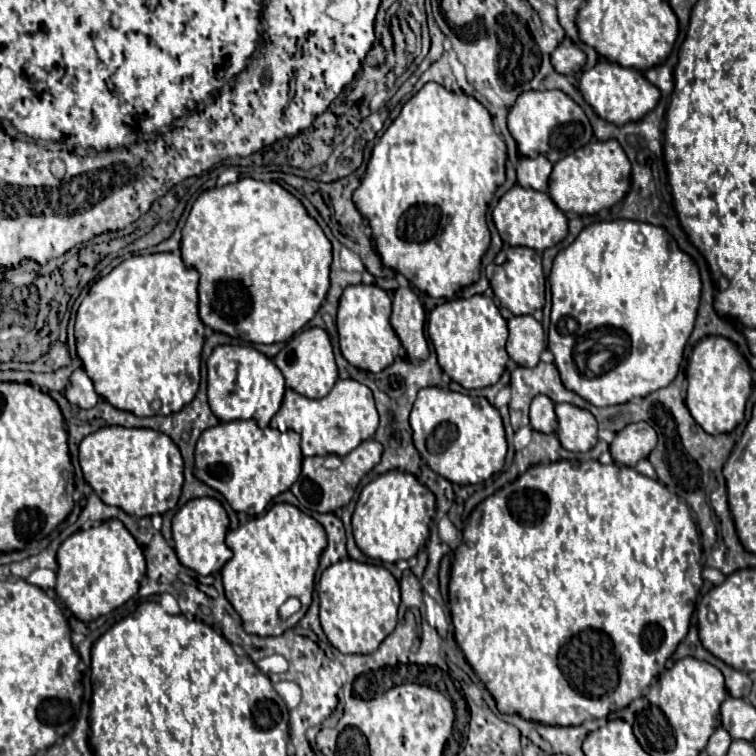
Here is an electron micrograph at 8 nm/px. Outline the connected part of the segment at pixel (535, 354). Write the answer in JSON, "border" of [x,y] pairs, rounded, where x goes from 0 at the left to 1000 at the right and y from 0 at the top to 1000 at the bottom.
{"border":[[[677,418],[672,423],[675,444],[669,463],[675,474],[685,484],[709,484],[714,479],[714,468],[722,460],[720,434],[706,418]]]}

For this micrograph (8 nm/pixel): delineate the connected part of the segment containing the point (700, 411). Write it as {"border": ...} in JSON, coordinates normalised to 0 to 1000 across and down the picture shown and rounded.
{"border":[[[934,444],[921,458],[910,476],[907,487],[910,516],[907,516],[907,537],[918,553],[918,558],[931,566],[937,574],[963,574],[981,556],[987,542],[987,529],[995,516],[995,497],[987,474],[976,466],[976,460],[958,444]]]}

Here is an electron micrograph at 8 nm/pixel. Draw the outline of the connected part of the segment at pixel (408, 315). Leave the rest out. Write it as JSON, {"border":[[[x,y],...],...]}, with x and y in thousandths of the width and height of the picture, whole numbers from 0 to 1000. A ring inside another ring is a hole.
{"border":[[[526,381],[519,392],[519,434],[529,447],[537,471],[548,479],[566,474],[566,452],[561,444],[561,405],[540,381]]]}

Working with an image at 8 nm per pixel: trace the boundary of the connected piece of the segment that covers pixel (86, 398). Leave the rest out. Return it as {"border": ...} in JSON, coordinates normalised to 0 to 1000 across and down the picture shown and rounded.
{"border":[[[108,487],[95,492],[85,521],[87,521],[90,532],[101,534],[103,540],[122,540],[130,532],[130,521],[124,519],[122,503],[116,500],[116,495]]]}

